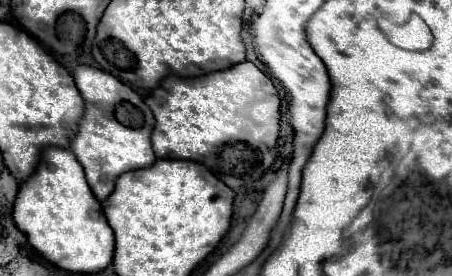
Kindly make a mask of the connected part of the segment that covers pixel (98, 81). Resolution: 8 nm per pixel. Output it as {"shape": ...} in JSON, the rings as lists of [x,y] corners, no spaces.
{"shape":[[[78,65],[74,69],[74,81],[86,103],[86,111],[80,121],[80,131],[72,141],[72,153],[84,167],[86,181],[94,197],[104,203],[110,197],[120,173],[126,173],[128,169],[146,169],[156,161],[150,143],[154,115],[136,91],[132,91],[110,73]]]}

